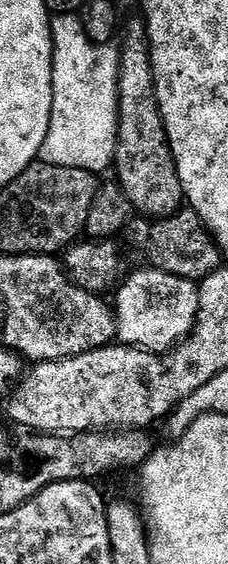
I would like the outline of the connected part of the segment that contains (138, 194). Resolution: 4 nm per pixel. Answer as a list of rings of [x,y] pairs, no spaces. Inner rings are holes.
[[[132,58],[118,72],[124,77],[122,86],[122,112],[118,116],[116,129],[116,157],[114,171],[125,196],[137,211],[151,216],[167,216],[177,209],[182,202],[180,177],[176,175],[176,163],[172,161],[172,149],[168,146],[168,137],[164,131],[164,121],[160,108],[154,108],[156,100],[150,100],[154,93],[152,64],[138,64]]]

